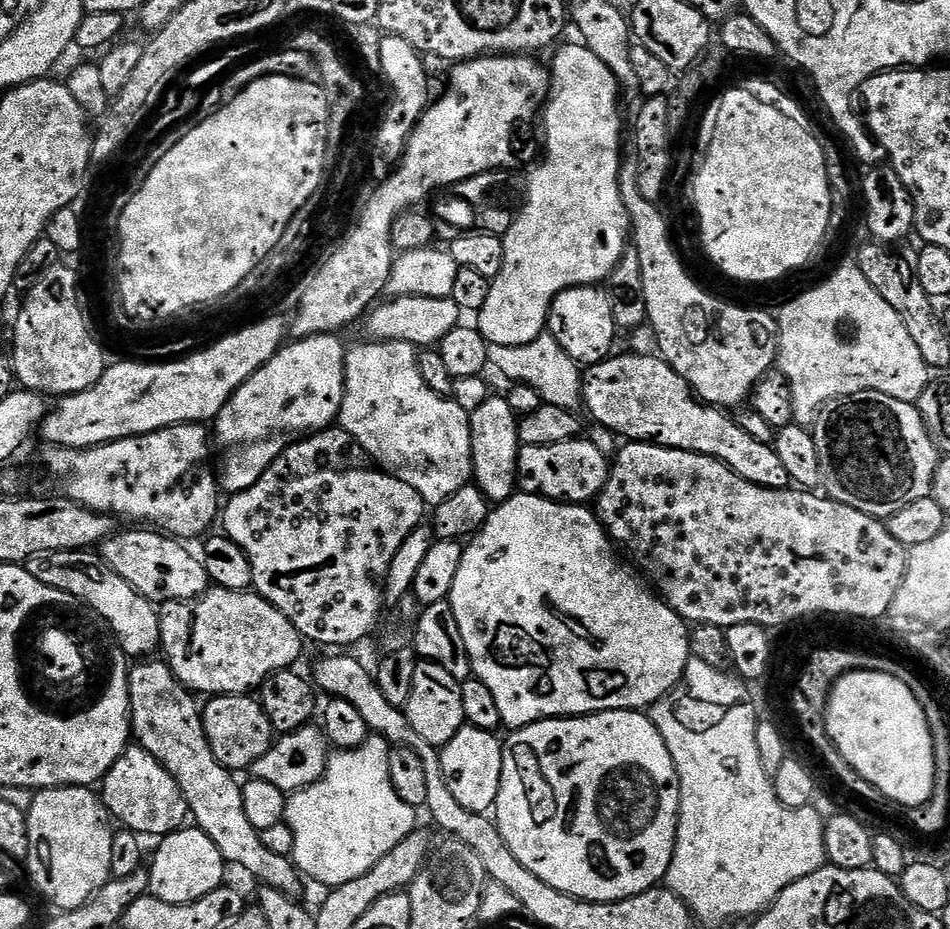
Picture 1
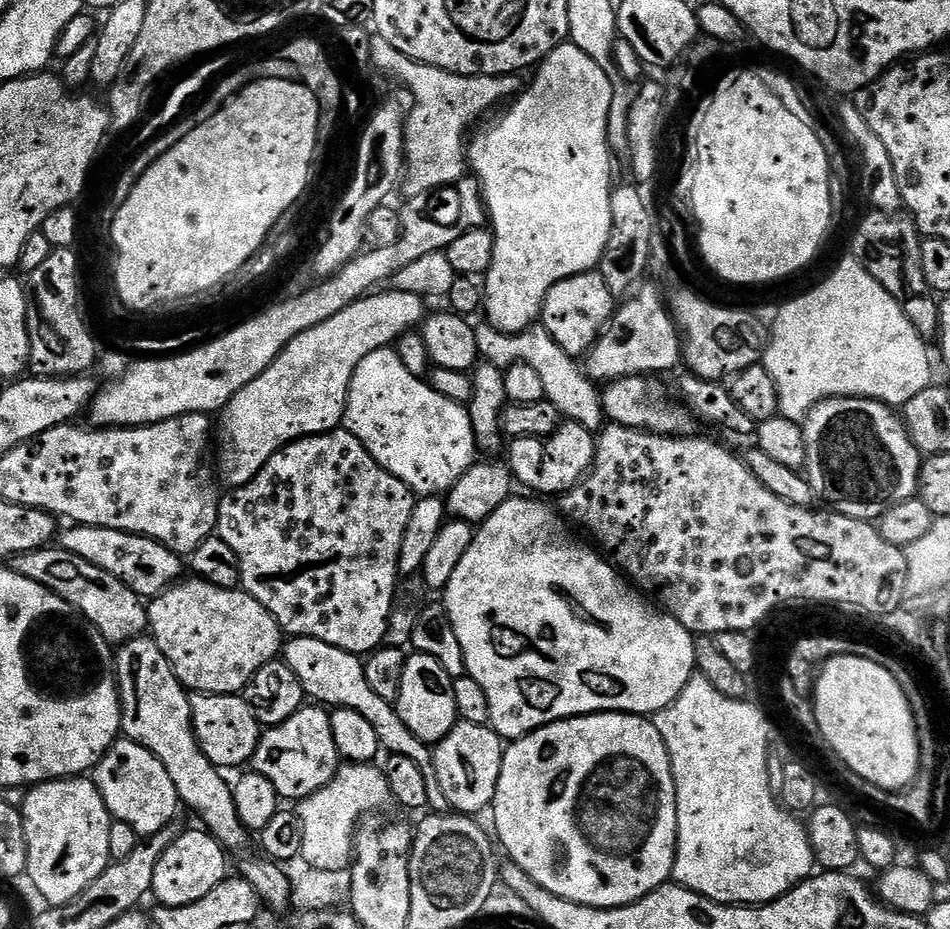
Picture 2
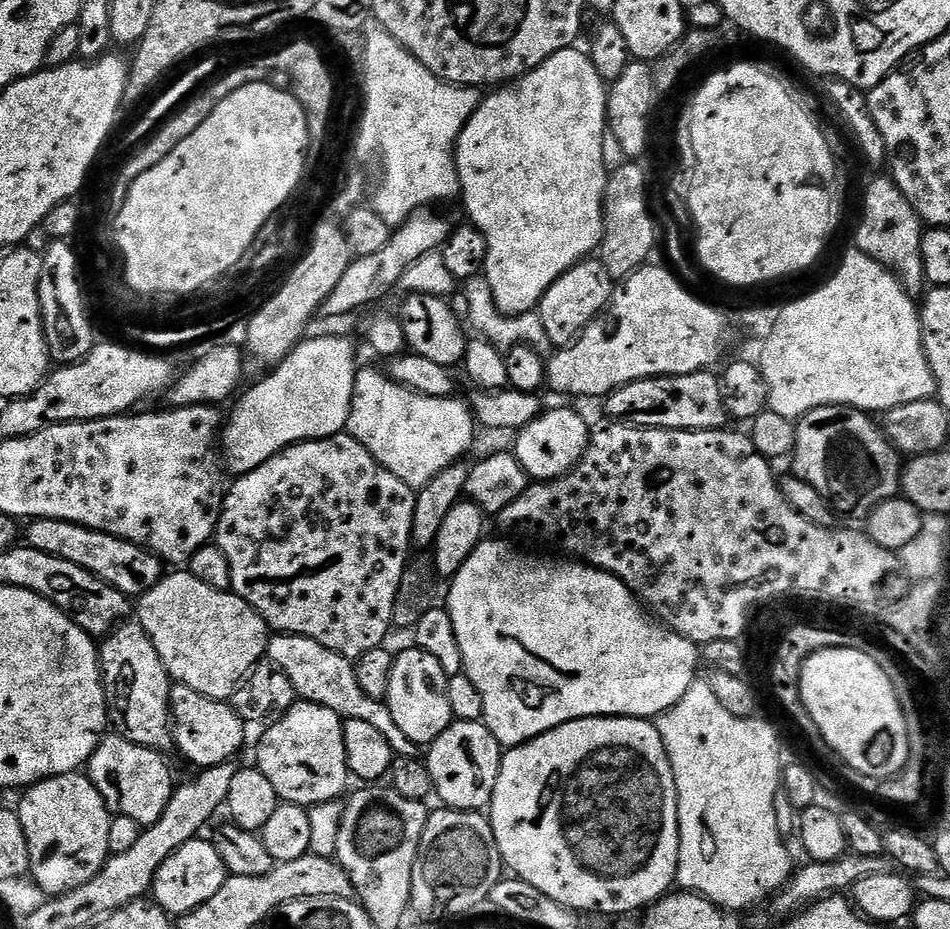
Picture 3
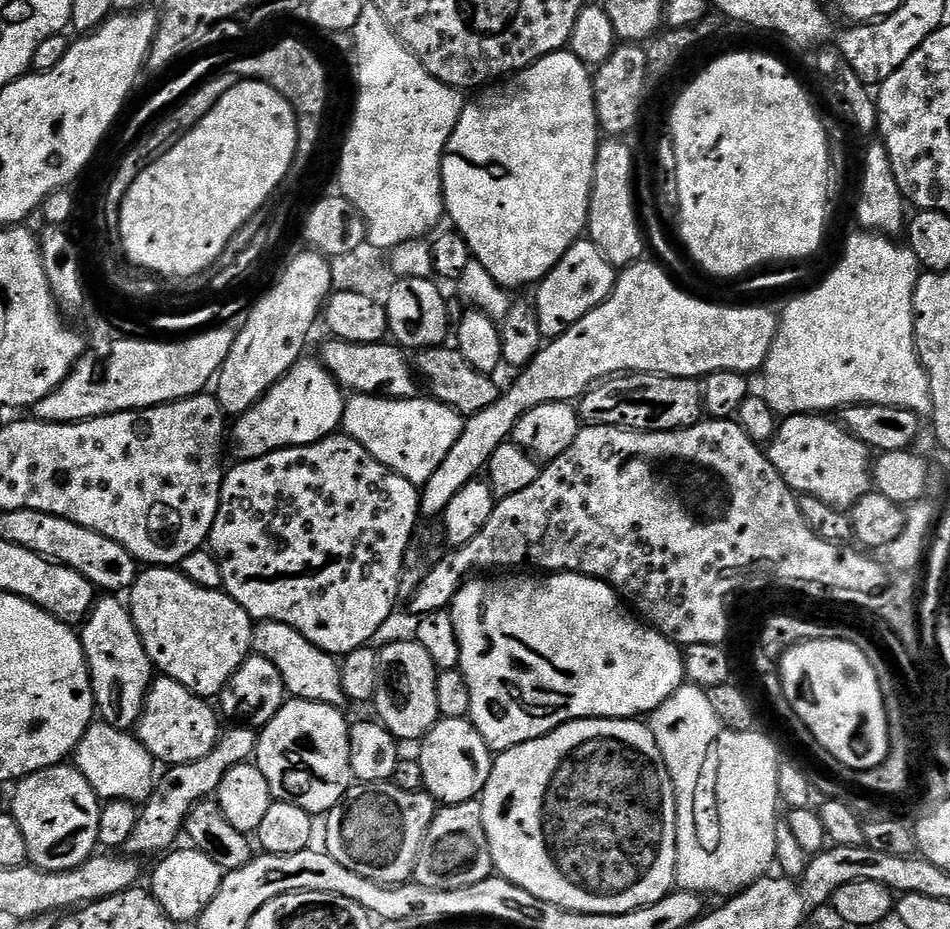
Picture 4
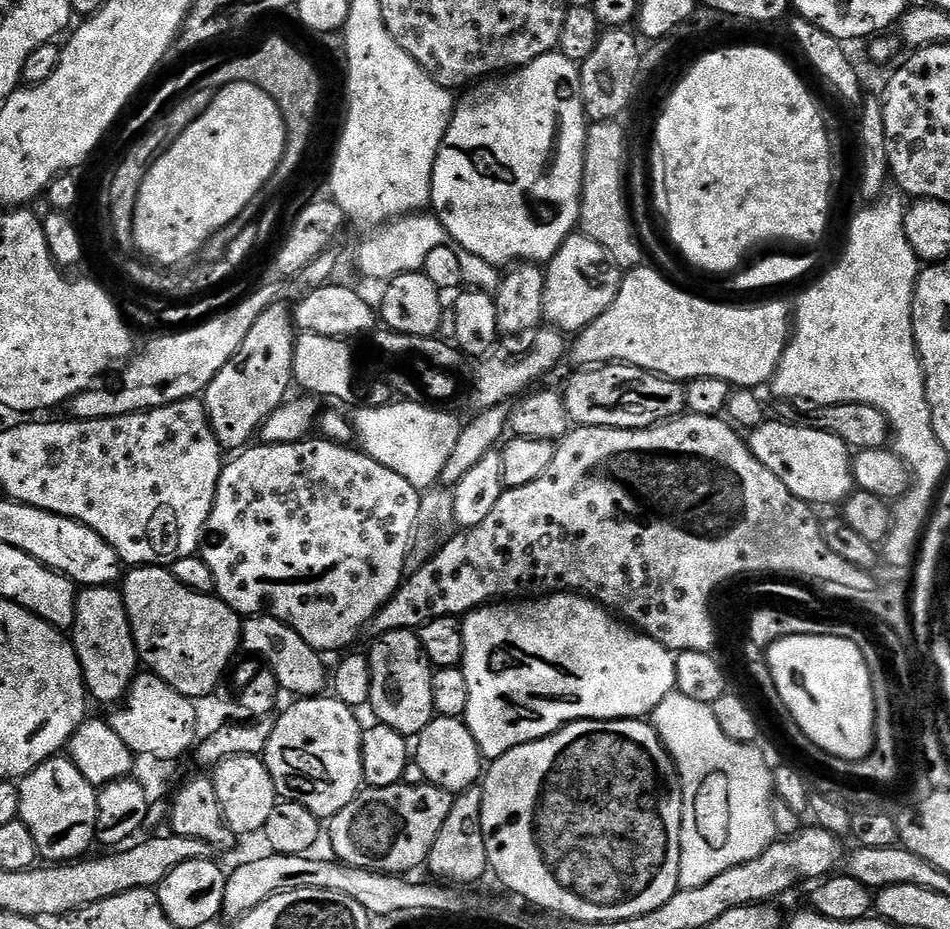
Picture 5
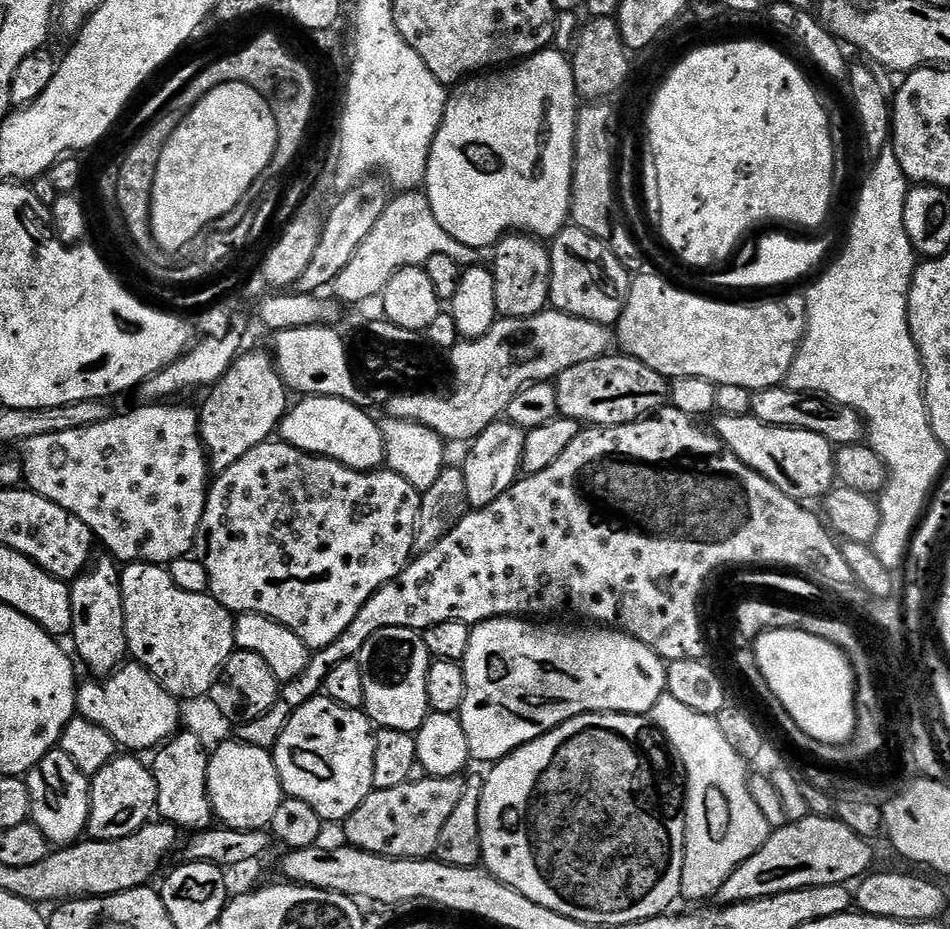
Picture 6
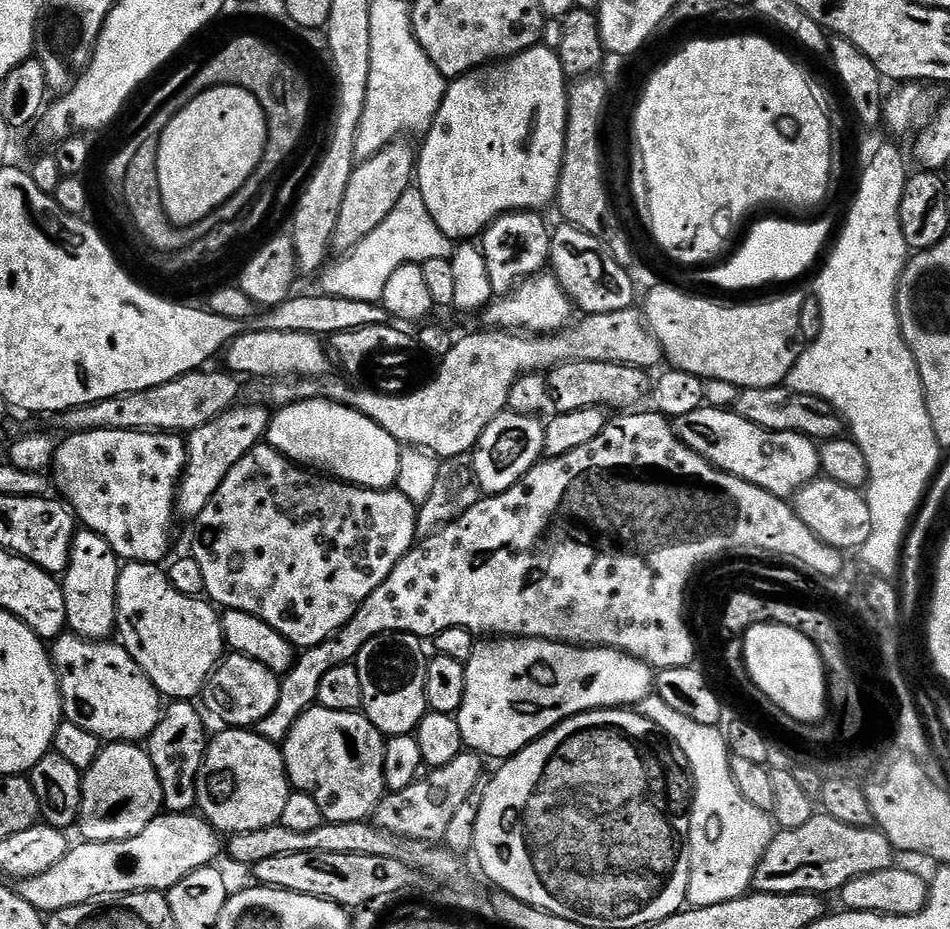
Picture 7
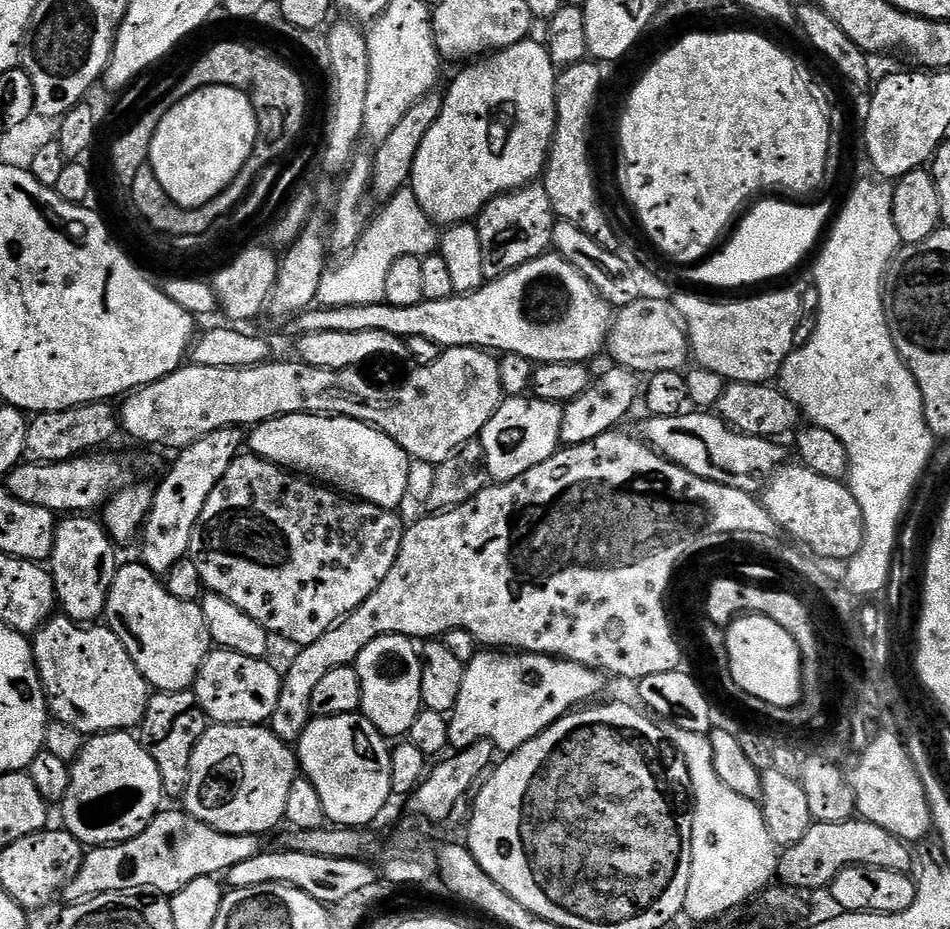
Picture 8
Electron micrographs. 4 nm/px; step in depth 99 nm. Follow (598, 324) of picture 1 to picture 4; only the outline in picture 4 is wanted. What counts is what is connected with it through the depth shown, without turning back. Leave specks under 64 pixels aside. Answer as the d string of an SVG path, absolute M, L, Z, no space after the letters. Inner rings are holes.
M581 238L572 244L570 250L566 250L566 254L545 274L535 289L534 307L544 337L566 334L566 330L570 330L574 322L582 322L582 318L586 318L590 310L602 306L602 302L606 302L614 290L617 275L617 269L613 268L612 263L591 240Z

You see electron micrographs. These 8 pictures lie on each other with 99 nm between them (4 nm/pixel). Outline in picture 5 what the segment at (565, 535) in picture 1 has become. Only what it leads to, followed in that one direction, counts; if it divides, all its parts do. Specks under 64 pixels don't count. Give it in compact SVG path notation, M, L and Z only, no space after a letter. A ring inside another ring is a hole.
M553 592L539 598L524 598L519 602L493 602L463 617L464 658L462 667L466 674L466 686L470 689L470 702L466 702L463 721L468 725L474 742L478 742L485 761L497 760L502 754L523 744L546 738L575 720L634 720L647 717L676 688L676 656L662 647L657 640L629 626L617 618L603 604L574 592Z

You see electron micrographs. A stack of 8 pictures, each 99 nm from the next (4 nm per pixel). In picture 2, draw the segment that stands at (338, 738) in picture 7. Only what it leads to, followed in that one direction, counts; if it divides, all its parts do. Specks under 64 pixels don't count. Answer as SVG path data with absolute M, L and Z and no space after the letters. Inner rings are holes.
M305 706L286 722L271 725L261 735L251 767L273 784L281 801L299 802L325 788L334 778L342 761L334 746L334 730L330 730L330 715L323 707Z

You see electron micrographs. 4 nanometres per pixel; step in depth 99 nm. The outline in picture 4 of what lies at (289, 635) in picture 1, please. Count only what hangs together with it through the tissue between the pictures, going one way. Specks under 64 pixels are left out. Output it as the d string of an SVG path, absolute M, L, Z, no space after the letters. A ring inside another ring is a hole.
M148 566L130 589L132 621L150 654L157 673L182 682L192 692L205 698L219 697L226 682L242 666L254 648L254 621L252 615L223 590L204 588L195 584L183 572L172 566Z

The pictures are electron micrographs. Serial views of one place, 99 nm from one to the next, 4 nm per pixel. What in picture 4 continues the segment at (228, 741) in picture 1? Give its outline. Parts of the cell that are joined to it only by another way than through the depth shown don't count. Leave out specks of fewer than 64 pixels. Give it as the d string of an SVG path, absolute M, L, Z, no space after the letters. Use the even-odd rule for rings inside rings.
M163 674L157 675L148 689L144 713L138 721L138 739L161 765L198 762L198 758L206 758L206 754L214 750L222 735L221 713L208 704L211 703L205 697L182 686L182 682Z

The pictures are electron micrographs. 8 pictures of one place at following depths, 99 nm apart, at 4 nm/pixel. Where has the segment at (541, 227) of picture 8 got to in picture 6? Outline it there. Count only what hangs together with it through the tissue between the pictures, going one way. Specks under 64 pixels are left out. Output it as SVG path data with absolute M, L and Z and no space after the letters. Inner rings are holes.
M509 232L494 245L496 257L490 261L494 278L494 302L501 317L526 318L545 311L550 304L550 278L552 277L552 253L543 239L522 232Z

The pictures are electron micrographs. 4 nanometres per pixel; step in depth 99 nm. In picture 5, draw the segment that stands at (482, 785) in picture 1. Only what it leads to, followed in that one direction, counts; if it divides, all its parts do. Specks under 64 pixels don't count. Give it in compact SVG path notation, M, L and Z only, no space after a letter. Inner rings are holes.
M436 716L421 730L414 744L414 763L422 766L427 783L453 794L469 791L474 785L472 783L481 779L486 768L478 742L474 742L474 734L470 734L463 719L454 716Z

